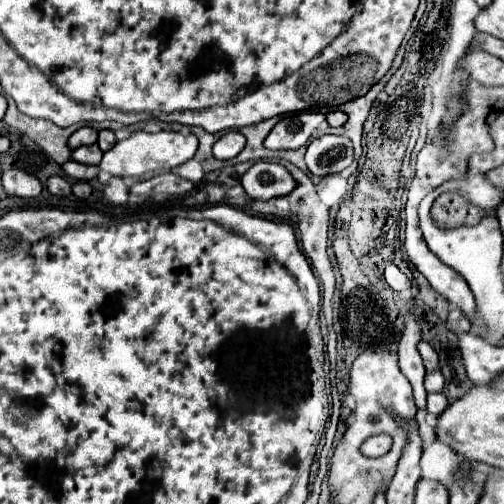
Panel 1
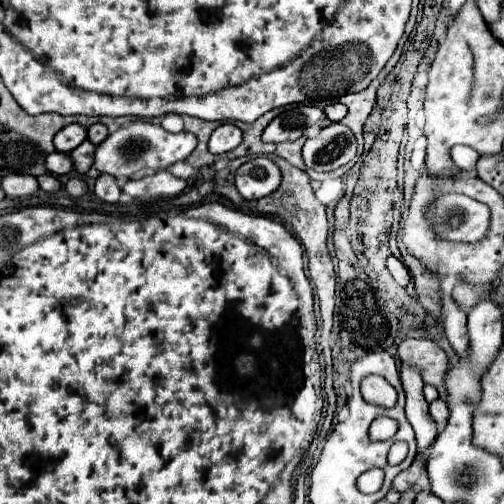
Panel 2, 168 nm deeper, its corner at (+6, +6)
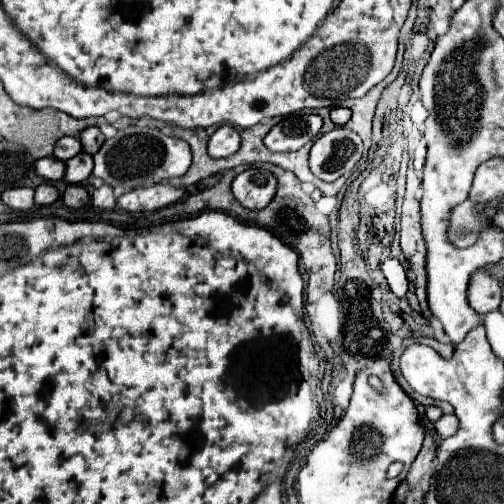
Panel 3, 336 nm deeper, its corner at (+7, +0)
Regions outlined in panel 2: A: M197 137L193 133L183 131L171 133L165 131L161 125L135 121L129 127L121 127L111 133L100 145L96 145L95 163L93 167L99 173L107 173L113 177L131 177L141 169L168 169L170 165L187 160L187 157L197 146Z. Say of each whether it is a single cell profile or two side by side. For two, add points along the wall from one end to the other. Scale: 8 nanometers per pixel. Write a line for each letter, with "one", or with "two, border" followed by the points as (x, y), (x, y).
A: one

